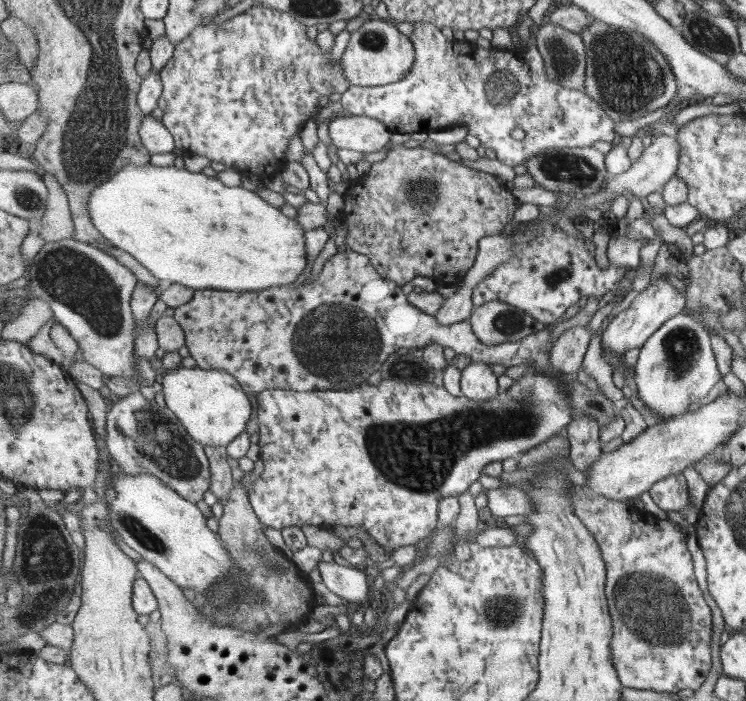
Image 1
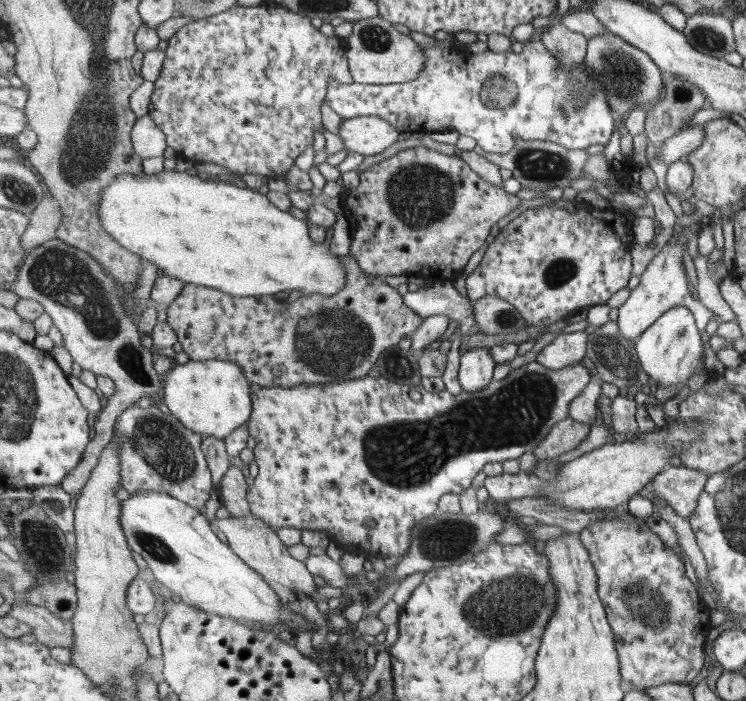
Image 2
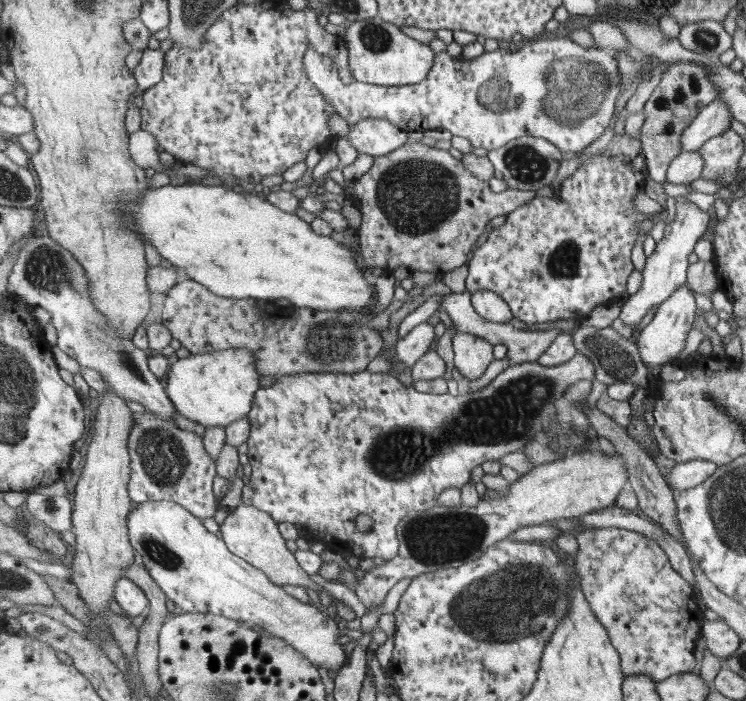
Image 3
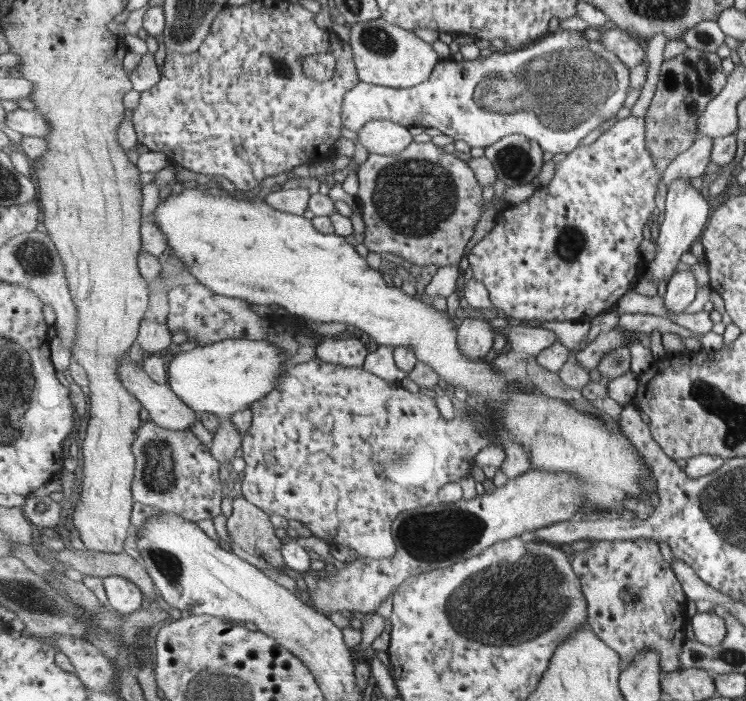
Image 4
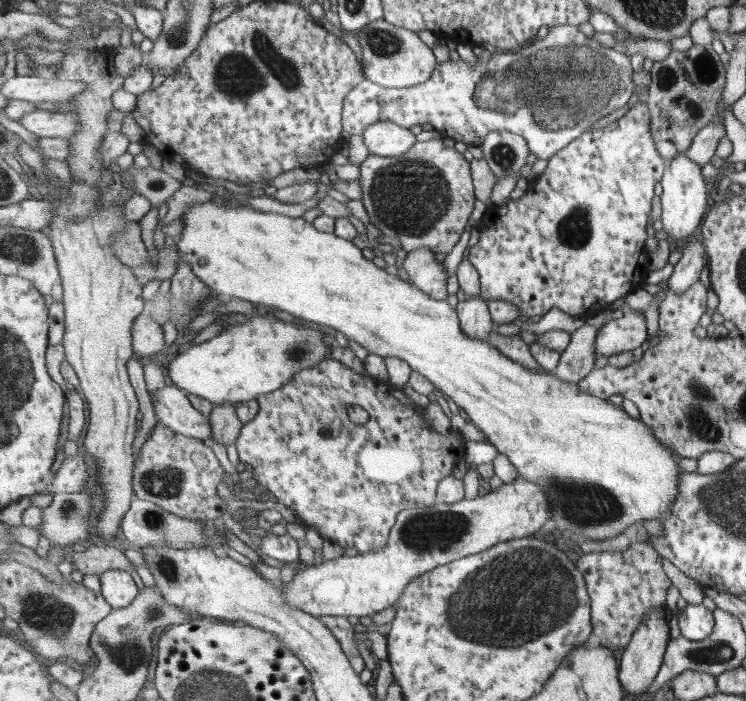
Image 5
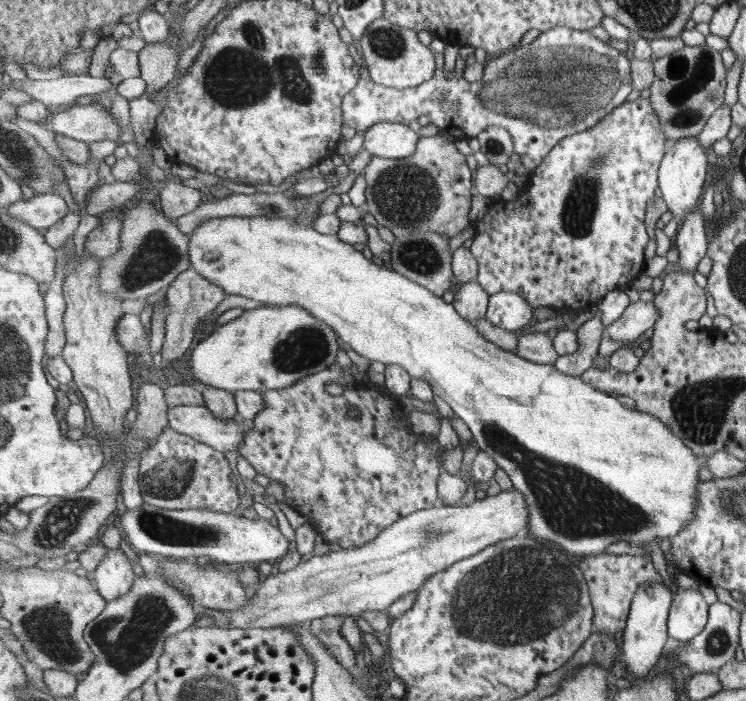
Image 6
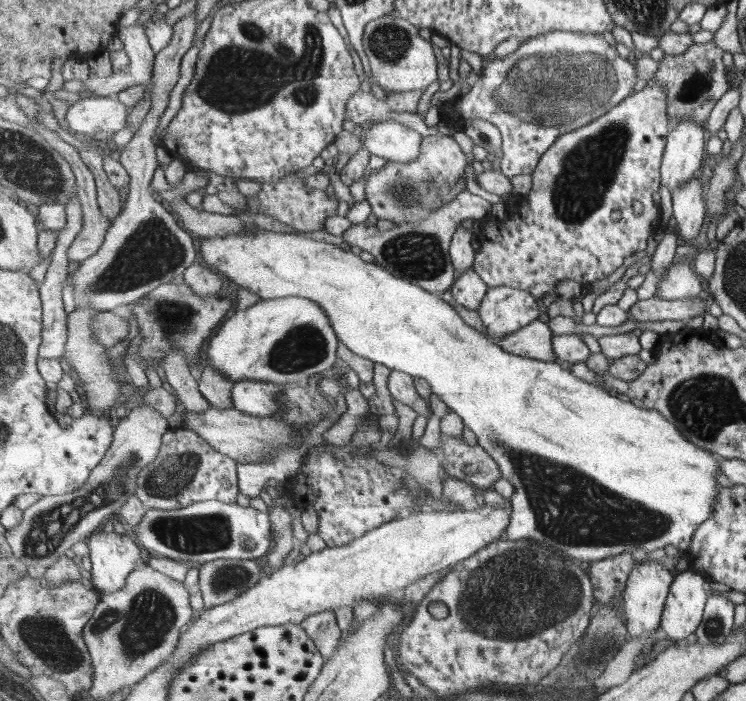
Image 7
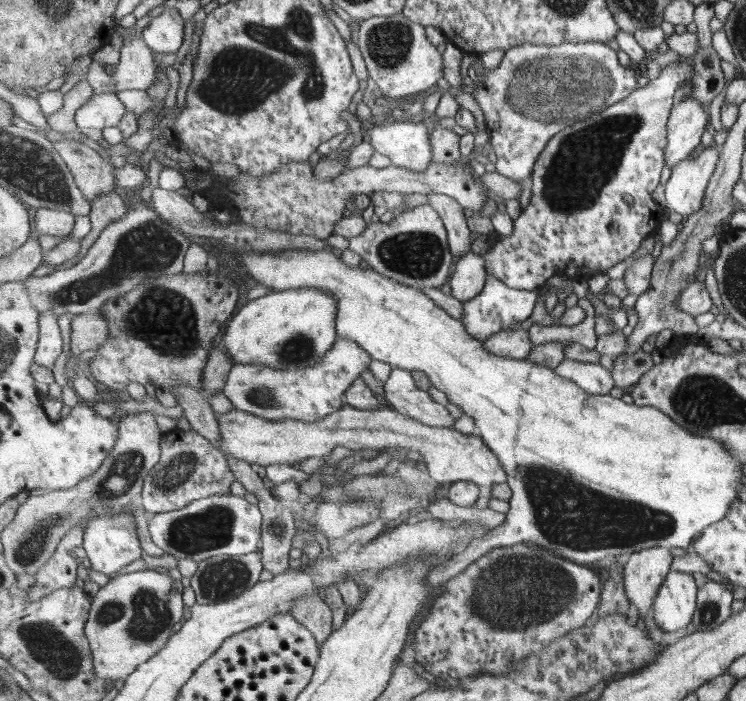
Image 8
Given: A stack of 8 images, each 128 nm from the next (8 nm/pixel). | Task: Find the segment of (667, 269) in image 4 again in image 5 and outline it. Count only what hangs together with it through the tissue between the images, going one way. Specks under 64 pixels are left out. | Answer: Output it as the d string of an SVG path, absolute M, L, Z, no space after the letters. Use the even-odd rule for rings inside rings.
M685 153L677 155L675 159L668 162L661 186L663 229L673 244L677 241L684 243L685 240L689 240L689 237L693 237L695 230L702 225L701 220L707 212L707 204L712 204L707 194L709 188L705 186L701 165Z

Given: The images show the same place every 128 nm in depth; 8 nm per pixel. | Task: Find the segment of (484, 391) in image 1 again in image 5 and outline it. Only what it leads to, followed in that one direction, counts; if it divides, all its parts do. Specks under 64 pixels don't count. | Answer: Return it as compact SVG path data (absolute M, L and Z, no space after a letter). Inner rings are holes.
M481 295L466 296L465 301L456 305L463 331L473 338L488 340L489 333L495 329L489 303Z

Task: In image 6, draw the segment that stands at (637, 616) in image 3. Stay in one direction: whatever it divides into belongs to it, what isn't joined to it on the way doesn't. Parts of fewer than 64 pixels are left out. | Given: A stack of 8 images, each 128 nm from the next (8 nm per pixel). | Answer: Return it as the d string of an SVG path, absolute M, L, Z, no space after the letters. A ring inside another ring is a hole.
M637 552L635 555L611 553L591 554L579 564L583 567L590 585L590 596L594 604L594 628L615 634L619 630L626 630L633 597L637 595L639 585L662 583L661 574L655 570L651 557Z

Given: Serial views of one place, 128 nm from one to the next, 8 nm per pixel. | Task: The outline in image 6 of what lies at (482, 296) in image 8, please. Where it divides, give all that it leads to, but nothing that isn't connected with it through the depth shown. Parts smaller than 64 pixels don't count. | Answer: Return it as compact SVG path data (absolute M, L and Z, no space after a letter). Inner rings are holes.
M512 290L501 291L490 295L486 318L498 327L518 333L535 318L535 312L523 295Z

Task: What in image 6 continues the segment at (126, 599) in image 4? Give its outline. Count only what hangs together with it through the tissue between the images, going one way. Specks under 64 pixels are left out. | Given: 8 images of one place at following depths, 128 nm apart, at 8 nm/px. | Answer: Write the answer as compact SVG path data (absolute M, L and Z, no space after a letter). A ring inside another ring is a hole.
M108 550L101 565L92 574L103 598L113 601L131 591L137 577L131 561L121 550Z

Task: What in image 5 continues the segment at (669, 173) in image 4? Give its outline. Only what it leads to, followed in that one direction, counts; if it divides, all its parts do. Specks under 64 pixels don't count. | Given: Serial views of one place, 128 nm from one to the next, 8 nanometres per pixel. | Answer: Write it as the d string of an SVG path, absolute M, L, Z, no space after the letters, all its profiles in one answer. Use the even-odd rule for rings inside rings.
M709 123L708 126L699 132L699 135L694 139L693 145L685 153L699 163L703 164L717 163L716 152L723 138L728 137L725 126L721 123Z

